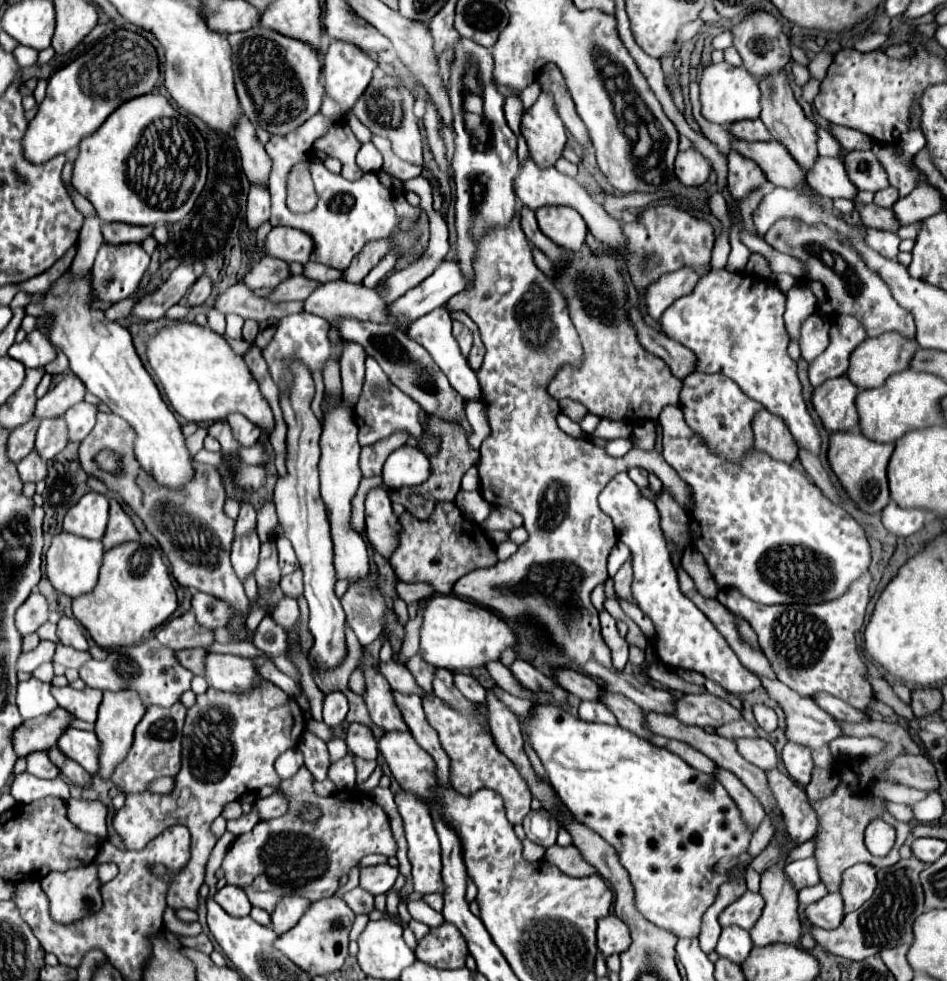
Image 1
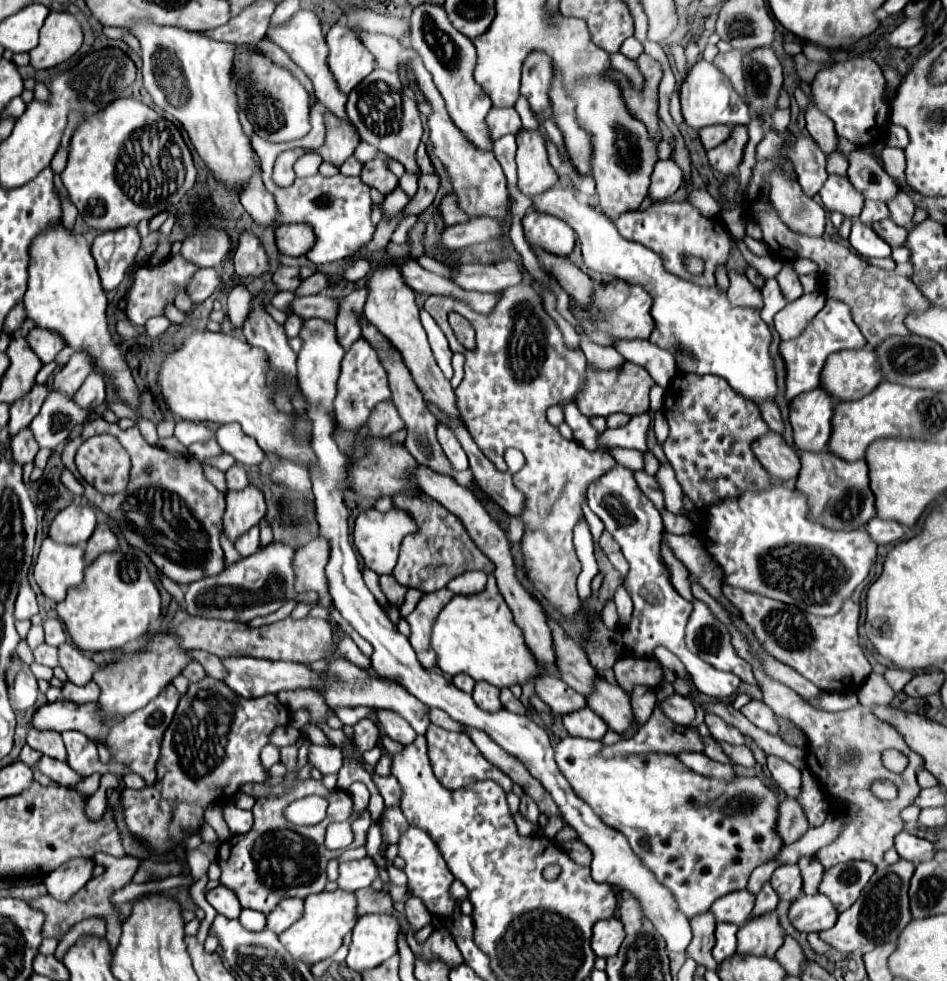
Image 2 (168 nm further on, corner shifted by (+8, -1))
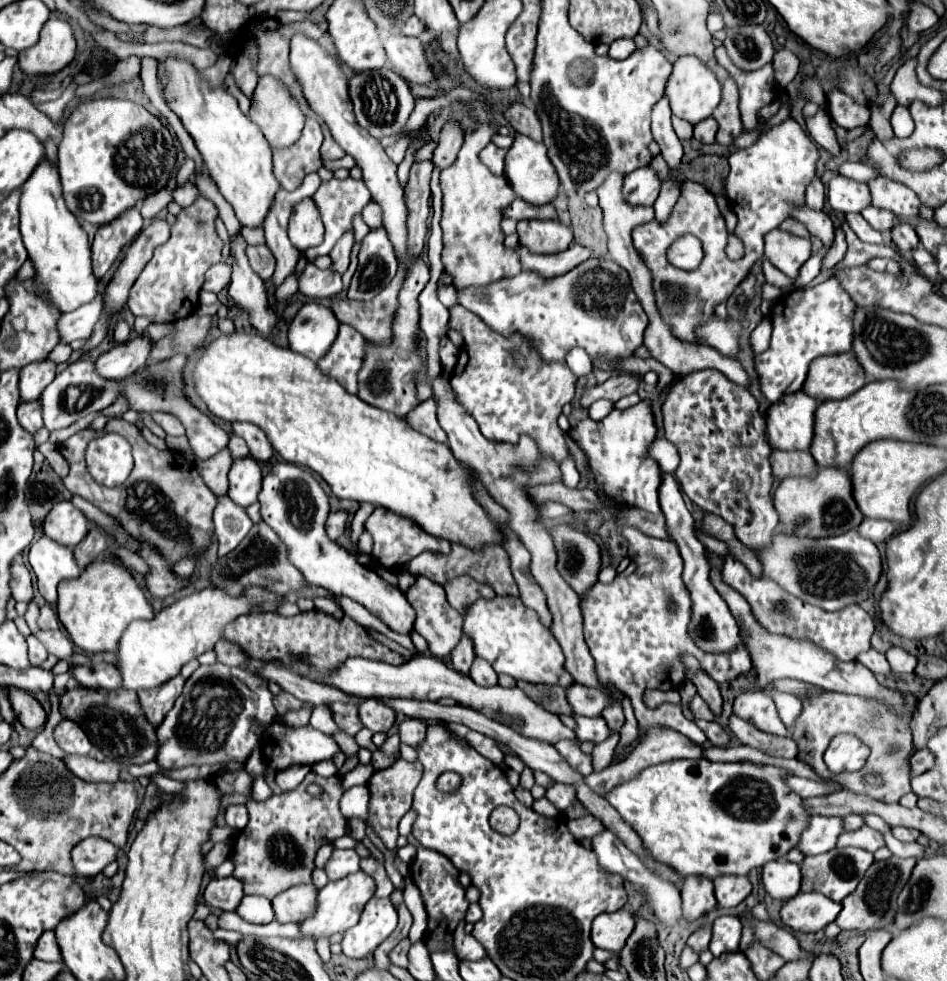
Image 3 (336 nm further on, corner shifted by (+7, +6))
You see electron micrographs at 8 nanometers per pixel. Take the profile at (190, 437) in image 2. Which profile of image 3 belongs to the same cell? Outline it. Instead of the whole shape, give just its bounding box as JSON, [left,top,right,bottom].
[151,413,185,435]

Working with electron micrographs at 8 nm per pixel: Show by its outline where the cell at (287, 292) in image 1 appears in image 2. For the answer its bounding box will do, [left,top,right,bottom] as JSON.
[294,272,328,296]

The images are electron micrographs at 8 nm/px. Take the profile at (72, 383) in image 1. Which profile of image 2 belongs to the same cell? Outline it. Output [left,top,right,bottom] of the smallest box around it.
[52,352,92,396]

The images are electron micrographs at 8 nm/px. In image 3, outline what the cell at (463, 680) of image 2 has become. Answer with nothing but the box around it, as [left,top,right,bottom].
[451,635,475,675]

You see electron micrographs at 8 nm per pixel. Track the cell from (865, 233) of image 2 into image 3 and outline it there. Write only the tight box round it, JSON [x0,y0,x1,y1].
[845,213,883,243]

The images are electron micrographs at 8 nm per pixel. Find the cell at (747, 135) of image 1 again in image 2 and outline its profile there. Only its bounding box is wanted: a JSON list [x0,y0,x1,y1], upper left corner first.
[700,126,732,150]

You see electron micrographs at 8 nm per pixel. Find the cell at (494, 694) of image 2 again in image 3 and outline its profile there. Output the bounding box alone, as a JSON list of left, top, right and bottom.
[469,657,497,687]

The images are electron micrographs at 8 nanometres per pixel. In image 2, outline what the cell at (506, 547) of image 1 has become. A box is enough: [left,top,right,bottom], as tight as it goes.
[430,573,542,688]

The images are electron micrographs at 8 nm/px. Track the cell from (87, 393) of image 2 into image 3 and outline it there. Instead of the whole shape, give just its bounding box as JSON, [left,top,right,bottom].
[97,333,151,379]

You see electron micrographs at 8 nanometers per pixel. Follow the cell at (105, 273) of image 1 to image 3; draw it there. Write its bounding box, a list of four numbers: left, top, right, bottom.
[91,207,143,279]

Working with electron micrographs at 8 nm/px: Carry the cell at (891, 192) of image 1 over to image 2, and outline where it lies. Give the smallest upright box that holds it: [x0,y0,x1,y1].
[860,200,888,224]

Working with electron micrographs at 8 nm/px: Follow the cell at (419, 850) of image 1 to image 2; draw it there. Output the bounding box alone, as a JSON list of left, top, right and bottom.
[398,826,454,916]

